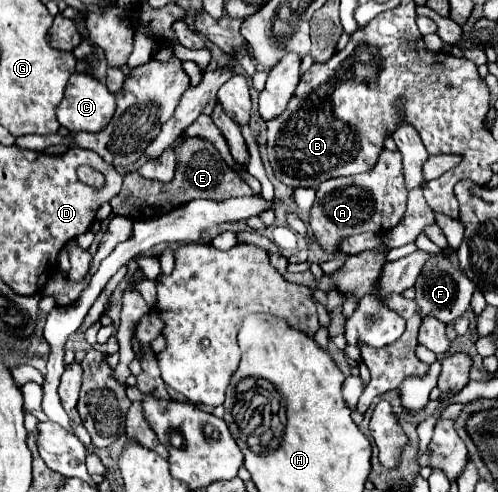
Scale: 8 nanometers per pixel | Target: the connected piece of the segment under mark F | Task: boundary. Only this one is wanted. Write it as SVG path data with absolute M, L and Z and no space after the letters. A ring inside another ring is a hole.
M420 233L414 241L416 249L418 251L426 251L430 253L430 259L426 261L422 273L418 275L416 283L414 283L414 289L416 289L416 305L418 305L418 311L420 311L420 317L436 317L438 321L442 323L450 323L458 317L462 317L462 313L470 307L470 299L472 299L472 293L476 291L476 285L452 263L450 257L446 257L442 253L442 249L438 245L434 245L424 233Z

